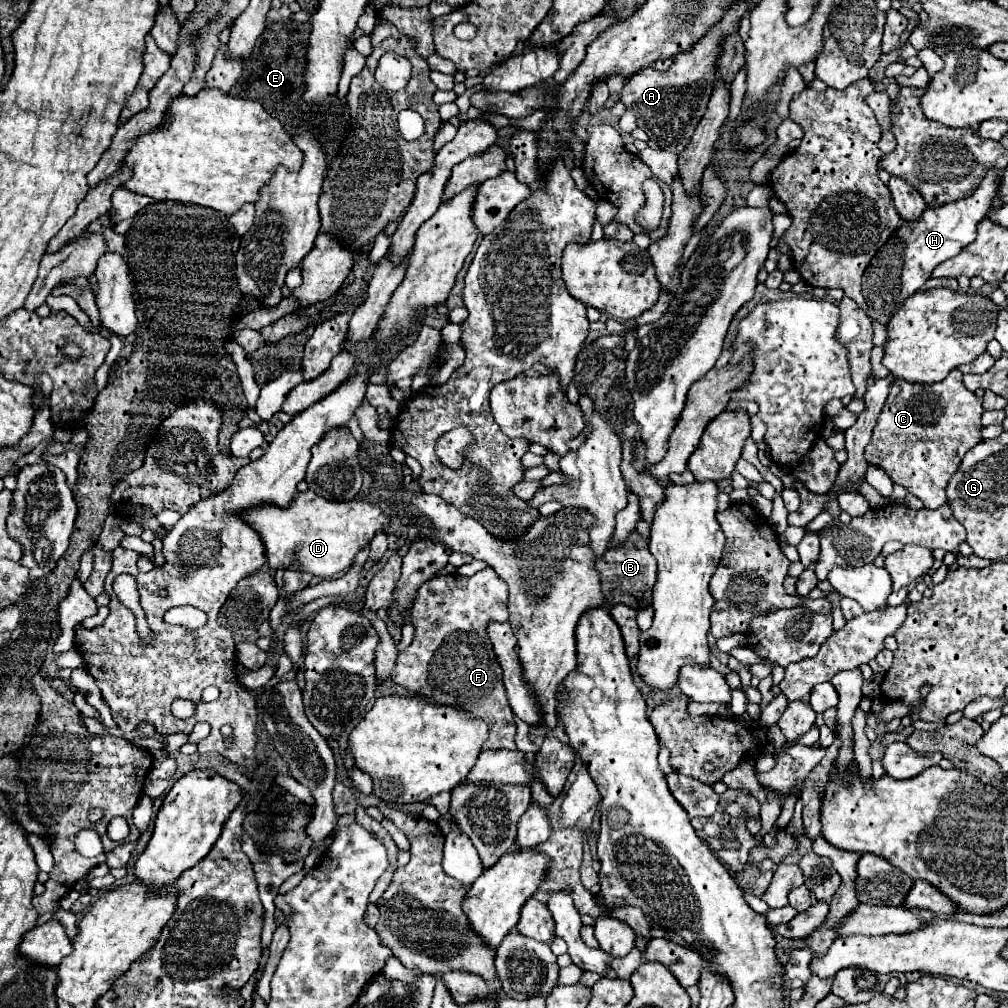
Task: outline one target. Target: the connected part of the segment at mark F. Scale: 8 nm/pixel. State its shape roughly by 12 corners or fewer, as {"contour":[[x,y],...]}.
{"contour":[[492,567],[438,575],[412,607],[392,681],[460,705],[516,749],[514,715],[486,633],[508,621]]}

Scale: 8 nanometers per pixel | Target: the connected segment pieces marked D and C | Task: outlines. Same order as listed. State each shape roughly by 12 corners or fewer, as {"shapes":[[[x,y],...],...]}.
{"shapes":[[[298,493],[242,517],[272,569],[348,571],[390,517],[370,501]],[[958,369],[890,387],[864,457],[926,509],[982,441]]]}

